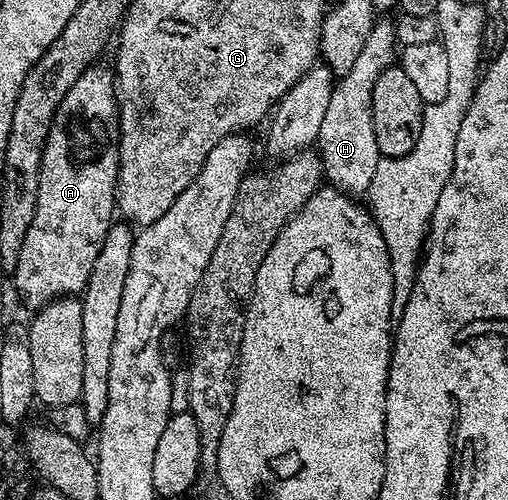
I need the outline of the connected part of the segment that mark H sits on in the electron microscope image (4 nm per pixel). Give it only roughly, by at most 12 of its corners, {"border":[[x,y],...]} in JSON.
{"border":[[376,21],[334,85],[315,143],[323,176],[368,193],[383,158],[371,94],[399,52]]}

